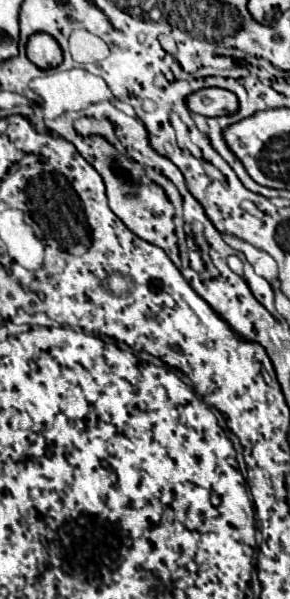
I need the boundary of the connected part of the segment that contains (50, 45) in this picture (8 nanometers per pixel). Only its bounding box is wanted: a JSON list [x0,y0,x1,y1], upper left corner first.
[27,34,63,70]

